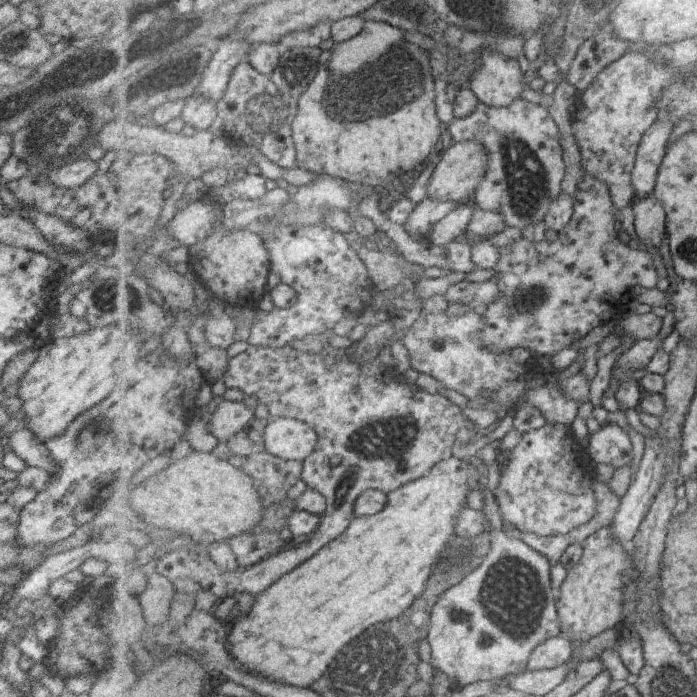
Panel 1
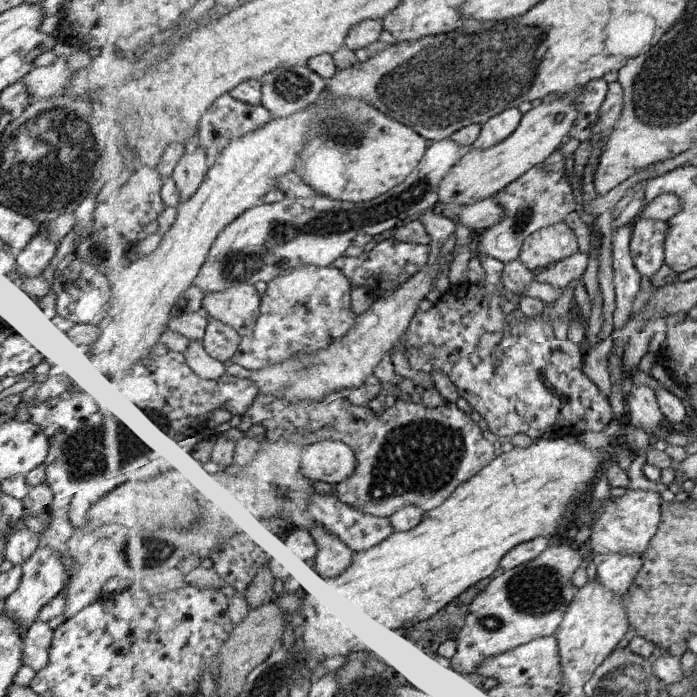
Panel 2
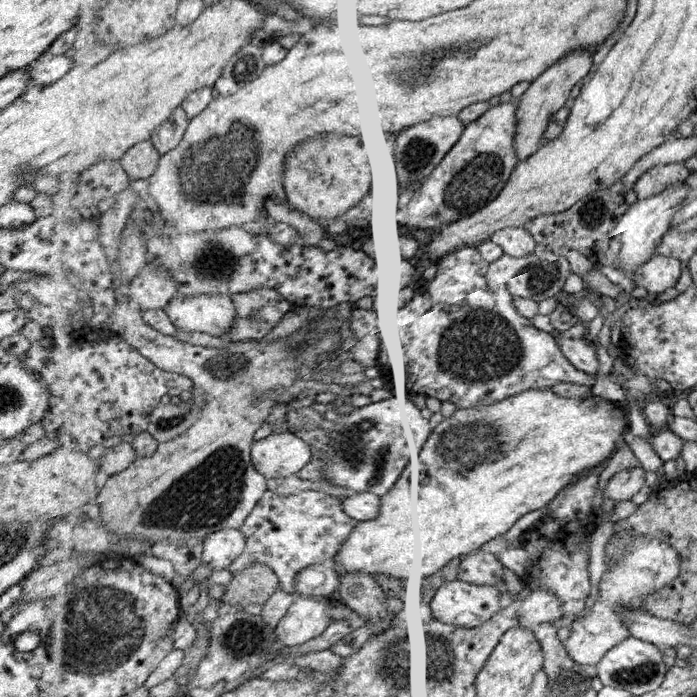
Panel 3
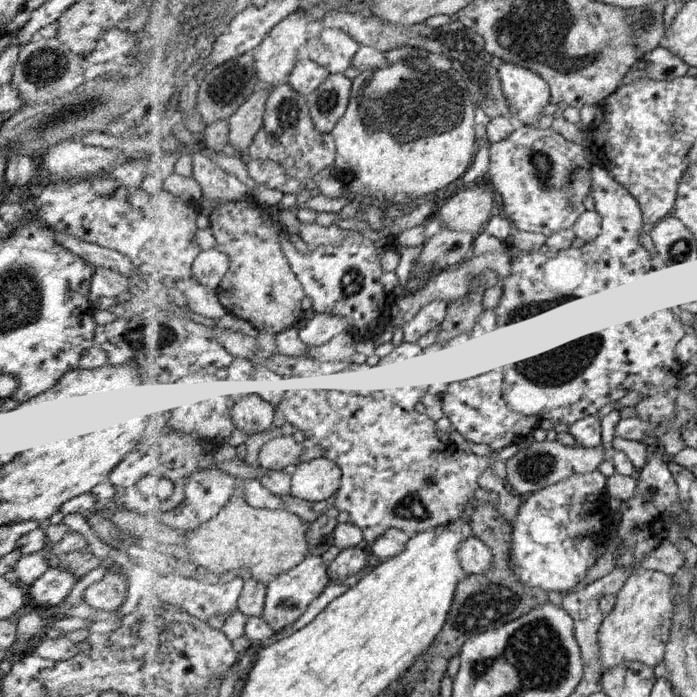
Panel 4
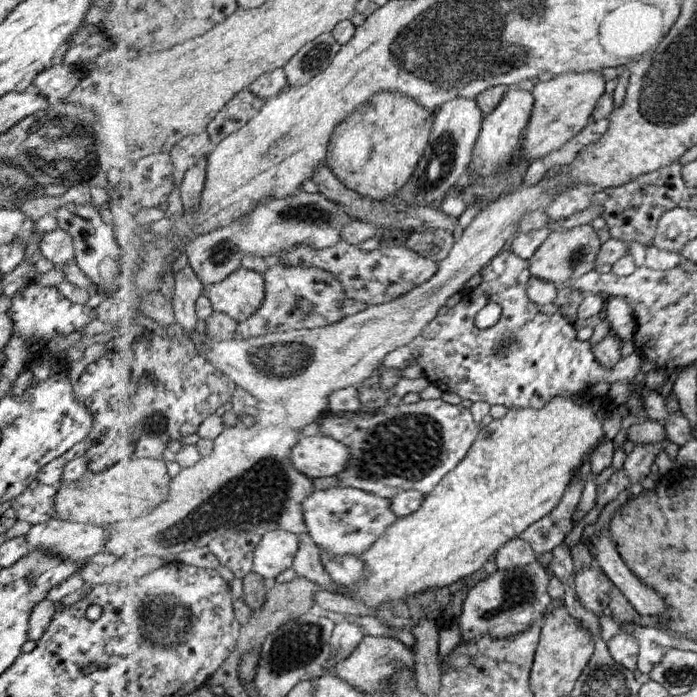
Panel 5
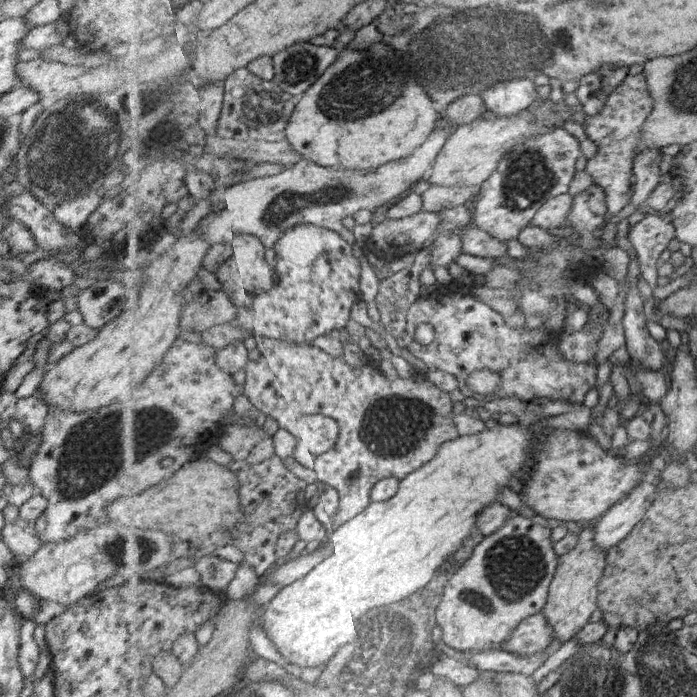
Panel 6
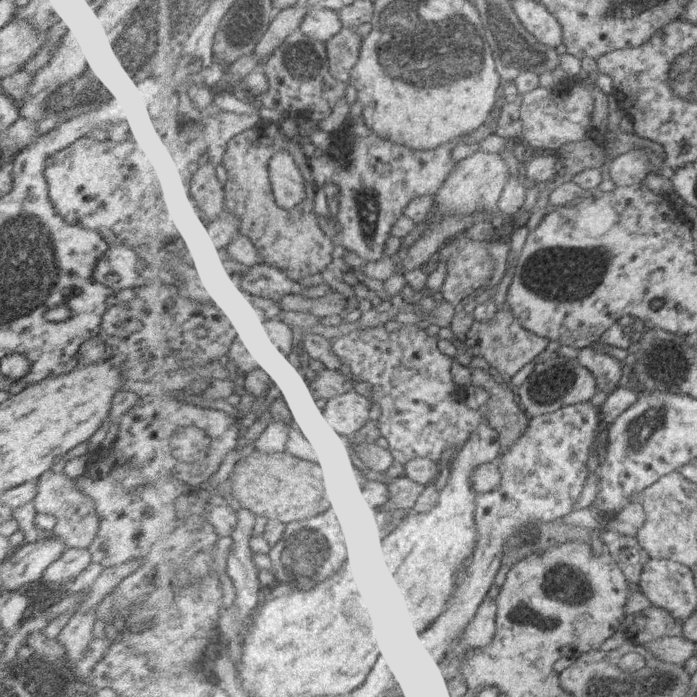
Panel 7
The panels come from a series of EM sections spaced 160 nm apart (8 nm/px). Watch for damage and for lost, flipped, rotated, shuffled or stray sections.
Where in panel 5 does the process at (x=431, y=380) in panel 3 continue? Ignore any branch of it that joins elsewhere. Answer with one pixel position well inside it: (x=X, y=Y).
(x=519, y=361)

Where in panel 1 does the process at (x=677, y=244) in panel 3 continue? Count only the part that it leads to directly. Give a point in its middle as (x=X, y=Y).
(x=550, y=294)

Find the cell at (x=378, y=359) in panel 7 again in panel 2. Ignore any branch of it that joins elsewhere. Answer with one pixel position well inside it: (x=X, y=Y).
(x=414, y=457)

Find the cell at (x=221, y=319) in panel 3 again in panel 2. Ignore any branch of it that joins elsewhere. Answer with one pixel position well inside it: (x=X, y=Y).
(x=239, y=306)

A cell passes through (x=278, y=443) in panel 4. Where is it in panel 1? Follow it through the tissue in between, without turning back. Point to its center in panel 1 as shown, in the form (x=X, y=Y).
(x=233, y=417)

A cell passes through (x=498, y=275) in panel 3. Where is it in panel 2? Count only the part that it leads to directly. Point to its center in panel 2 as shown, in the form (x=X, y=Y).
(x=546, y=248)

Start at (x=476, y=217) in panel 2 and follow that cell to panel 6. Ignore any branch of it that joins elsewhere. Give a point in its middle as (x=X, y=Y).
(x=437, y=199)

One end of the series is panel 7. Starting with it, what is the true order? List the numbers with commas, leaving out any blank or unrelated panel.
7, 4, 1, 6, 2, 5, 3

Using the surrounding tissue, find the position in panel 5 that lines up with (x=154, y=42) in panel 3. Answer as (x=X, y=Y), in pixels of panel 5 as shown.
(x=211, y=37)

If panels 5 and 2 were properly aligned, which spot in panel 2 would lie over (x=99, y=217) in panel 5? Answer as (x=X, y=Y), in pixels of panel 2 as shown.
(x=84, y=246)

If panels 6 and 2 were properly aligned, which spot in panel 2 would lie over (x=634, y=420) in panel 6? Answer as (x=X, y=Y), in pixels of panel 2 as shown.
(x=636, y=452)

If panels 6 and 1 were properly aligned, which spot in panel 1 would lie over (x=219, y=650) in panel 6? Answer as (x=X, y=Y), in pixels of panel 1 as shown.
(x=209, y=647)

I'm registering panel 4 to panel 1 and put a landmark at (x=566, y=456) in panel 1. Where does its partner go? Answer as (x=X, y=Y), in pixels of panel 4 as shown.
(x=597, y=509)

